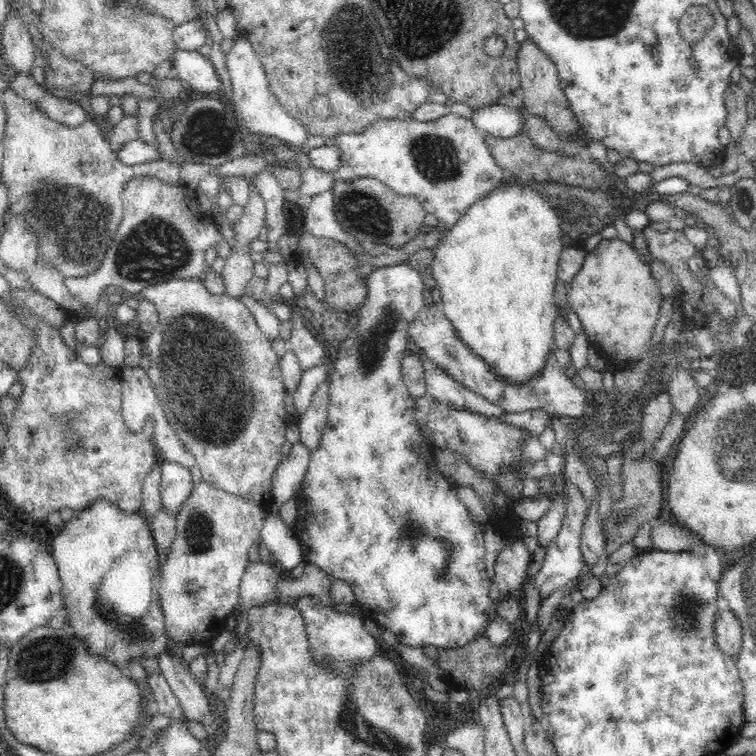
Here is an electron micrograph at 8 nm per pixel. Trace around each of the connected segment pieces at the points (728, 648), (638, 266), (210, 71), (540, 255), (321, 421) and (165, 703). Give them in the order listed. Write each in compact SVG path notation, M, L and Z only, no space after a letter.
M729 610L716 612L715 635L719 649L726 655L735 659L742 648L742 627L738 617Z
M616 237L610 240L603 238L595 249L586 253L582 268L572 278L569 286L567 304L578 315L590 344L604 354L609 364L621 371L634 368L648 356L662 299L659 284L653 277L649 264L642 261L632 245Z
M176 50L171 62L176 69L176 78L188 82L194 90L221 94L220 78L216 75L213 64L198 51Z
M526 178L526 183L510 184L508 186L498 186L497 189L484 194L478 202L472 204L470 208L452 225L449 231L443 234L442 240L433 248L434 260L431 264L432 278L436 281L441 292L442 310L448 320L452 323L456 334L464 341L470 351L476 353L480 359L488 363L488 367L492 370L492 374L498 379L504 379L504 382L516 383L519 387L520 383L531 382L535 379L543 369L544 363L547 362L547 356L553 347L554 320L558 316L558 306L553 301L554 290L556 286L558 262L560 262L560 252L566 246L562 242L562 220L560 214L556 212L553 203L539 194L535 187L528 185L530 179Z
M324 381L316 393L305 414L300 417L300 443L304 444L310 453L315 452L320 445L321 437L327 424L328 406L330 402L330 383Z
M148 672L147 688L151 690L152 700L155 705L155 713L169 716L173 720L181 720L184 717L182 707L176 695L161 674Z

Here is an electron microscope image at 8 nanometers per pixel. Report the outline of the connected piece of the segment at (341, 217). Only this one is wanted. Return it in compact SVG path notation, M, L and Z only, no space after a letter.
M335 177L331 191L338 224L360 244L387 244L392 248L402 248L418 236L425 224L427 212L416 197L398 195L378 179L354 177L352 182L348 182Z

